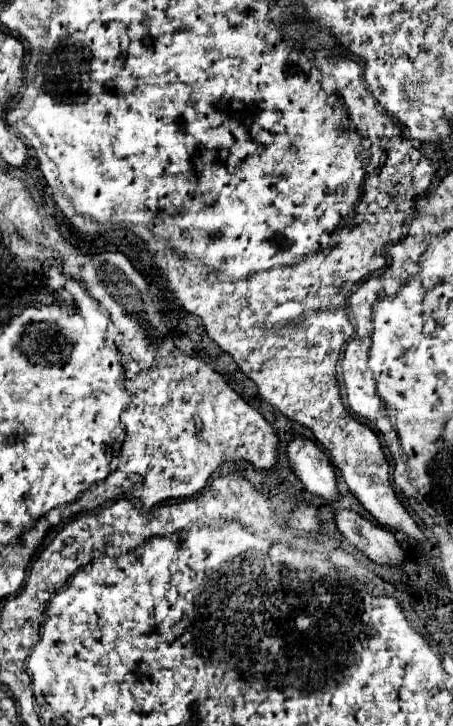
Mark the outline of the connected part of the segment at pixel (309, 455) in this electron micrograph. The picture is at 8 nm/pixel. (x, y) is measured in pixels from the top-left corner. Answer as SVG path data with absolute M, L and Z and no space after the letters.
M296 436L288 444L288 460L310 494L322 496L328 502L340 498L334 466L314 442Z

